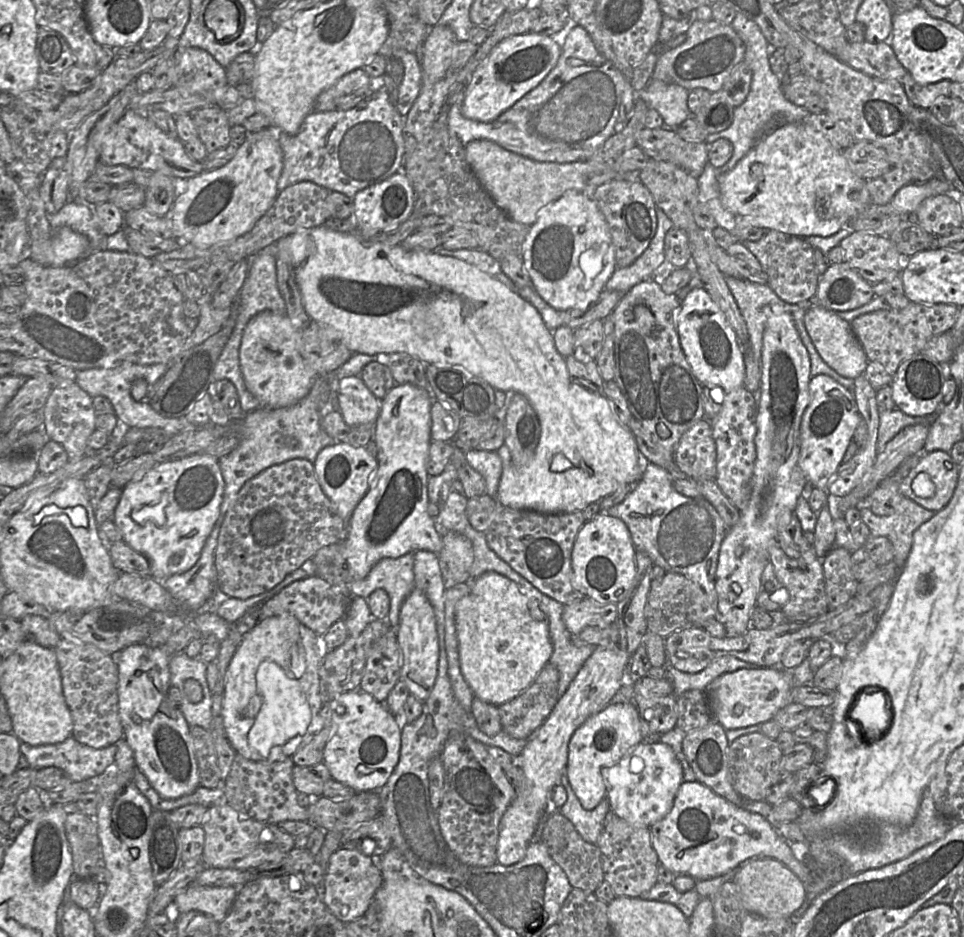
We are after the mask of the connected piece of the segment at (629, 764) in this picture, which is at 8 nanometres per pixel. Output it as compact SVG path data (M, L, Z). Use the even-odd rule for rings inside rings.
M661 742L639 743L614 766L602 770L607 788L610 810L627 823L637 827L650 828L671 810L679 786L684 781L681 763L672 748Z

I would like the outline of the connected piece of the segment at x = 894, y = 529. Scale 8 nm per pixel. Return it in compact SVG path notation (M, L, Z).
M906 497L901 498L895 511L888 516L874 514L867 505L855 507L860 510L862 521L870 529L871 536L883 536L891 541L894 547L893 561L899 572L911 551L914 531L935 514Z

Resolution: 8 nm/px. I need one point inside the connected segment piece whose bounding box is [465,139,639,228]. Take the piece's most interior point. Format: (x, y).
(519, 186)

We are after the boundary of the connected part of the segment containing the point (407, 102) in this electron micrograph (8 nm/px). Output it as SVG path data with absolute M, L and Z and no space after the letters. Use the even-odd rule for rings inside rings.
M392 48L392 55L403 63L404 73L398 90L397 109L390 102L384 78L374 82L372 95L359 102L349 110L333 110L327 112L310 112L304 119L299 131L289 135L283 131L279 136L279 144L283 152L283 169L277 183L278 192L301 182L310 181L329 191L339 192L353 198L357 192L377 184L393 174L401 172L405 157L403 127L405 117L418 97L422 87L422 67L415 53L400 48Z

